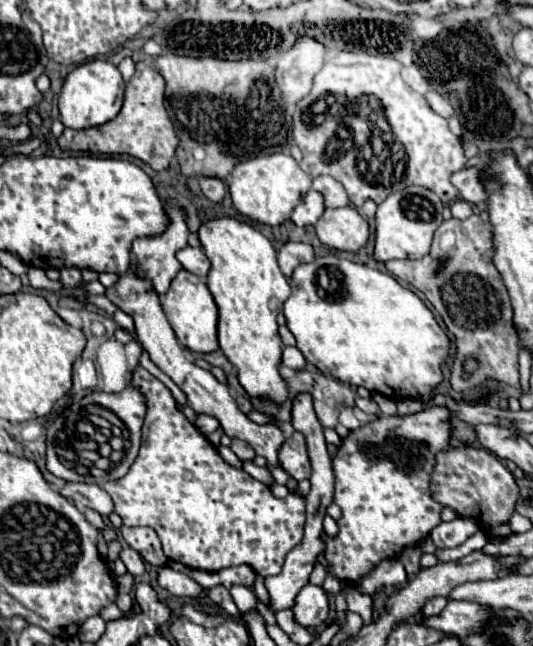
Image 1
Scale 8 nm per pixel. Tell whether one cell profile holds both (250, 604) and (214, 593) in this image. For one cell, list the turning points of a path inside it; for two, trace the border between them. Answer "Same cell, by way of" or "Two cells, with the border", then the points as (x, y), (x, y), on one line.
Two cells, with the border (230, 589), (231, 596), (233, 597), (233, 600), (235, 601), (235, 604), (237, 605), (237, 608), (239, 609), (240, 613)

